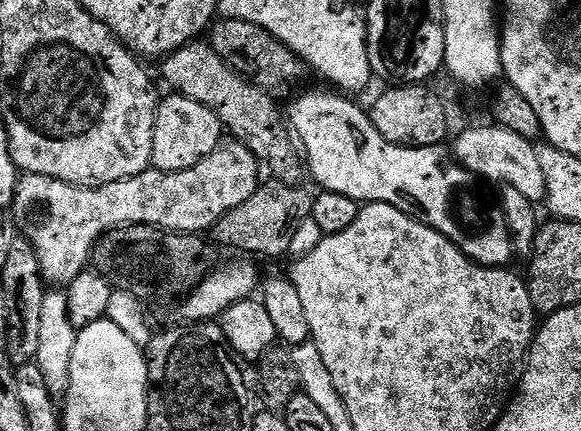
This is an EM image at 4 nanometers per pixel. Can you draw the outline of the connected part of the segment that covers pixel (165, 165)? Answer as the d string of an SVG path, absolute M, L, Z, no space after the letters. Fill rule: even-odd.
M168 95L165 101L163 98L156 106L151 168L164 173L186 171L218 148L225 133L224 124L218 115L214 115L214 111L210 111L210 107L202 107L202 103L194 103L194 99Z

